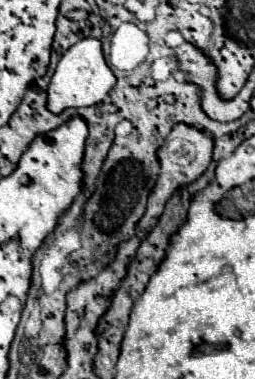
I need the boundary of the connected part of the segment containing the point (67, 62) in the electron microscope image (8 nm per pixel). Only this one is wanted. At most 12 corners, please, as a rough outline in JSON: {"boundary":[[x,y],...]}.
{"boundary":[[83,38],[57,60],[49,110],[95,106],[115,86],[101,42]]}

